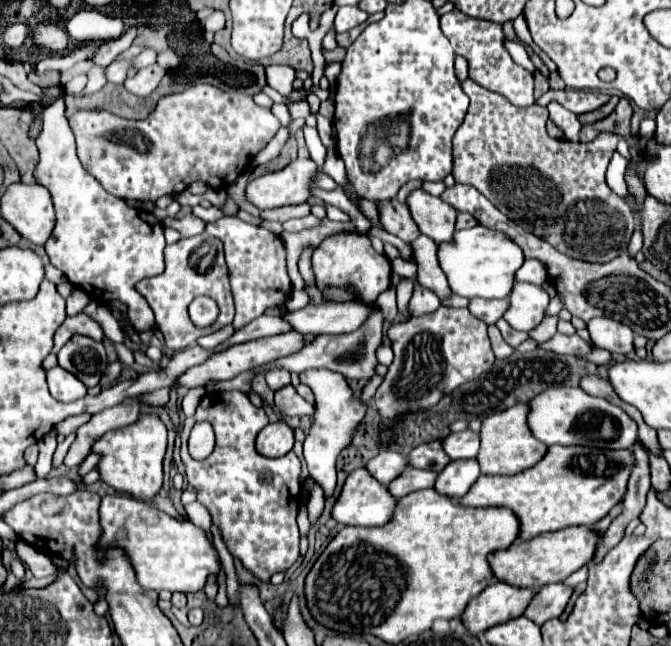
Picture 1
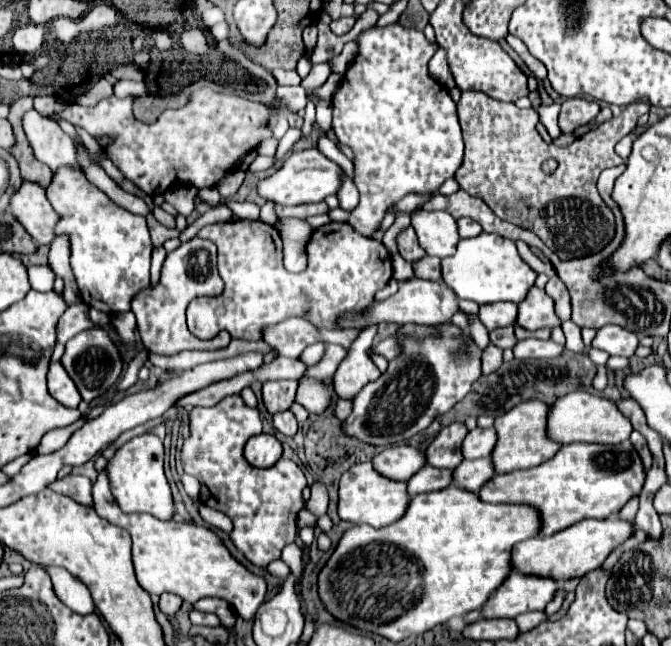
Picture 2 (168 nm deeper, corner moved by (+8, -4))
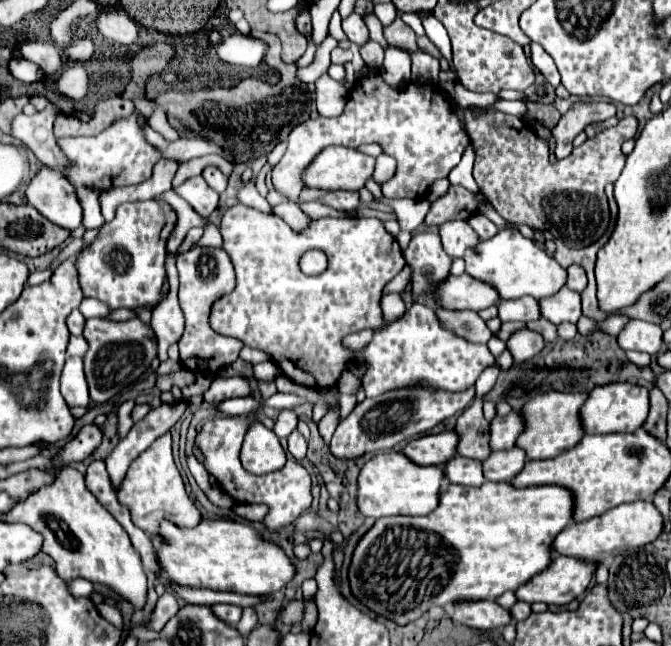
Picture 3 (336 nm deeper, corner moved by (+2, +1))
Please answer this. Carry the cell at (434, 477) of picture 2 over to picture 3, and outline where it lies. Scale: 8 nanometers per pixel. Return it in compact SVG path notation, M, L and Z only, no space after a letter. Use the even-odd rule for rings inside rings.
M454 456L452 460L448 460L448 464L444 466L444 474L450 484L480 486L484 482L482 464L478 460L470 460L462 456Z

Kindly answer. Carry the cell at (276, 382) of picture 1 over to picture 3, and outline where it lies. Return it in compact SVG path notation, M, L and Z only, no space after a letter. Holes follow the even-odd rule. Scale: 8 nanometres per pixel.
M290 408L280 410L278 420L274 424L274 432L278 438L288 438L288 434L296 428L296 424L298 424L298 416L294 410L290 410Z

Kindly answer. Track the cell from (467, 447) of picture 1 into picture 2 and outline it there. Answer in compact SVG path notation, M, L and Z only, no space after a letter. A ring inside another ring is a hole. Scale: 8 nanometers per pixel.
M474 429L470 431L470 437L466 437L466 441L462 443L462 453L466 459L480 459L480 457L490 457L490 453L494 451L496 445L496 429Z

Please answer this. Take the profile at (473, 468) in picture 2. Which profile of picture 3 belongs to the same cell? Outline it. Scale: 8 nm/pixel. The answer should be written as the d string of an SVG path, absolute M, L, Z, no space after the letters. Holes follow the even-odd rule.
M510 448L510 450L500 450L492 452L488 460L482 460L484 476L490 482L508 482L512 476L516 476L526 462L526 454L520 448Z

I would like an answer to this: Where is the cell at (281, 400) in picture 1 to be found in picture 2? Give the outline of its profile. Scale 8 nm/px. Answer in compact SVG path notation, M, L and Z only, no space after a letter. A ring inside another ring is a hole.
M292 411L278 413L278 417L274 417L274 427L280 433L284 433L286 437L294 437L296 431L298 431L298 423L296 423L296 417L292 415Z

